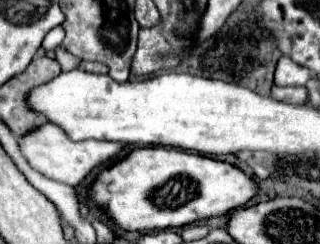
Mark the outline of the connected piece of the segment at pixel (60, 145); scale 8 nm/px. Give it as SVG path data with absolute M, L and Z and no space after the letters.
M44 124L44 126L28 130L24 136L18 138L18 146L22 156L28 160L28 164L34 170L38 170L50 180L56 180L68 186L78 186L90 174L92 168L116 158L116 154L122 148L122 144L106 142L106 140L72 142L70 138L66 138L66 134L62 134L62 130L58 130L58 126L52 126L52 124Z

